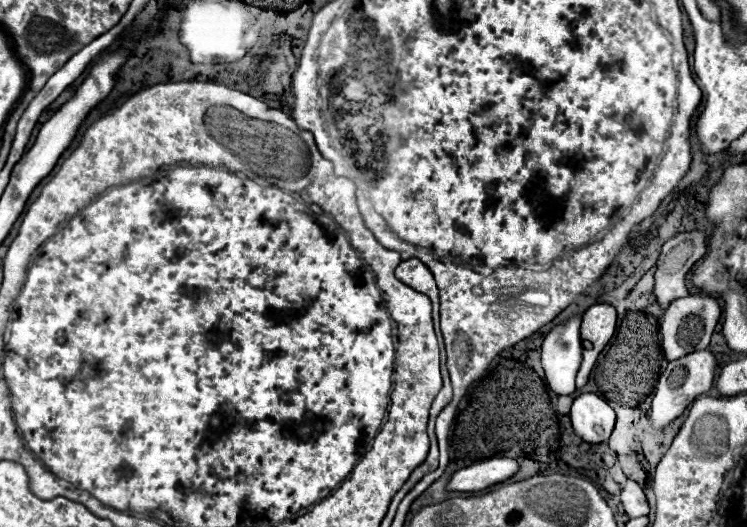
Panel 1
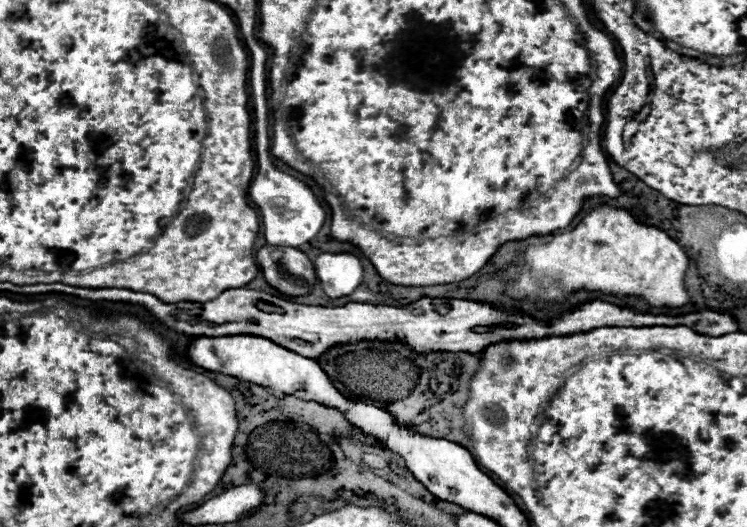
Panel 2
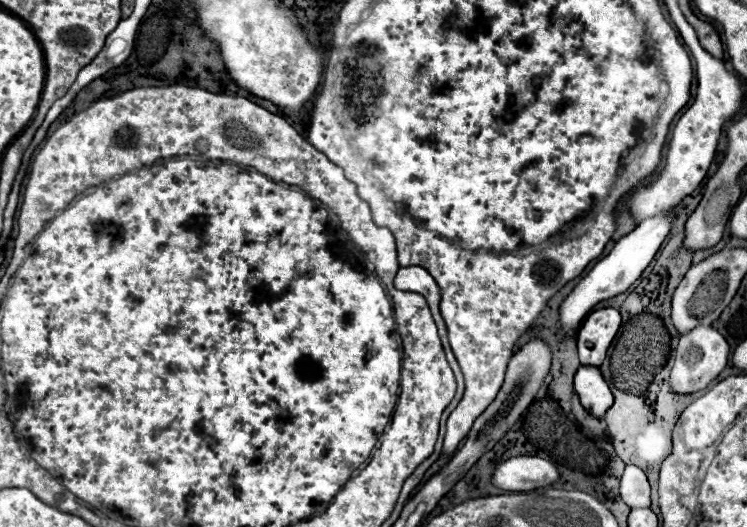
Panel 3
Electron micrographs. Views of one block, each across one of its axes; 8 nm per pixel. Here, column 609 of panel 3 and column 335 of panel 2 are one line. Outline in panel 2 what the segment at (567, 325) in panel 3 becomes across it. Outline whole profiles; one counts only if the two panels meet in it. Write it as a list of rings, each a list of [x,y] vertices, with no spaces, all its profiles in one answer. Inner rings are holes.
[[[320,254],[314,260],[316,276],[328,298],[350,296],[362,284],[362,264],[354,254]]]

